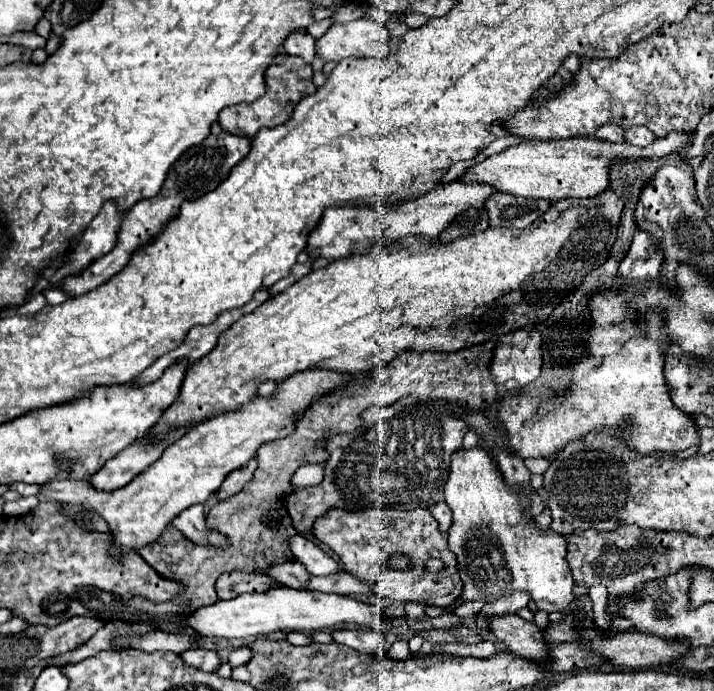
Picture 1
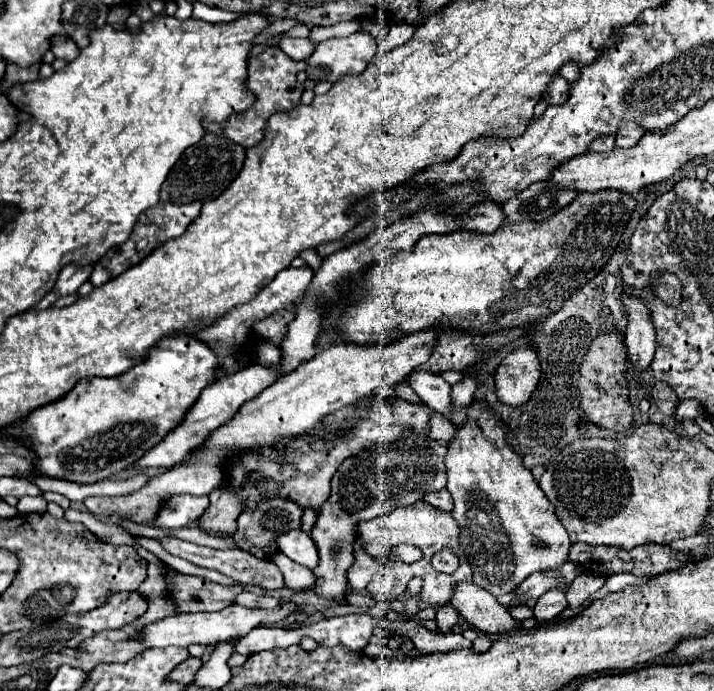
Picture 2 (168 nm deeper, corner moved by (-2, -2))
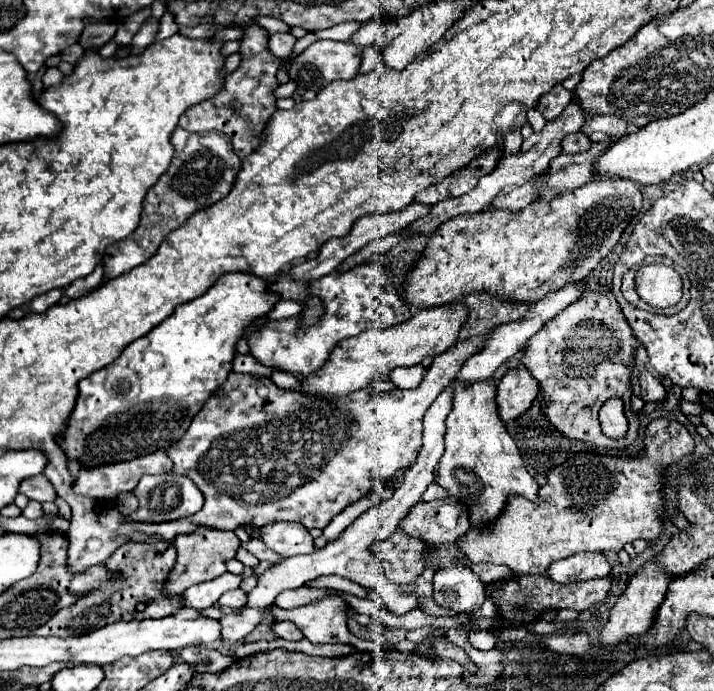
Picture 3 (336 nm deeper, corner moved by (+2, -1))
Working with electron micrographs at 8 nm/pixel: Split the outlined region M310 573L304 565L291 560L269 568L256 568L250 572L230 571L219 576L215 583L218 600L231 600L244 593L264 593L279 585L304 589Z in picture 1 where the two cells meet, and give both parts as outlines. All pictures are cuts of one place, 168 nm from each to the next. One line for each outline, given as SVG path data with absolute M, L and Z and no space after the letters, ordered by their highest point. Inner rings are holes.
M294 560L269 568L256 568L251 572L274 578L274 581L278 581L279 585L292 589L304 589L304 585L308 584L310 577L310 573L306 571L305 566Z
M238 570L223 573L215 583L218 600L235 599L244 593L264 593L277 586L274 578Z

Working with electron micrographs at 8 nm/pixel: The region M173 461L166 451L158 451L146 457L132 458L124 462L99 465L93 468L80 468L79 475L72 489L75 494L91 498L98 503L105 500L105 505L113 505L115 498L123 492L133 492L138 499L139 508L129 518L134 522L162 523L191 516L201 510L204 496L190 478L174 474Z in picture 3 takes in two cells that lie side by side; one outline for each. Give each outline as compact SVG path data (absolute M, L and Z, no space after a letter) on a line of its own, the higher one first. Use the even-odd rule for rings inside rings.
M158 451L146 457L132 458L124 462L114 462L114 464L99 465L93 468L80 468L78 478L72 485L72 489L79 496L91 498L98 503L105 500L105 502L109 502L105 505L113 505L119 494L135 491L135 487L142 476L169 473L173 466L173 461L166 454L166 451Z
M169 473L142 476L135 487L133 494L138 499L139 508L129 518L134 522L141 523L162 523L170 520L178 520L191 516L201 510L204 504L204 496L190 478Z

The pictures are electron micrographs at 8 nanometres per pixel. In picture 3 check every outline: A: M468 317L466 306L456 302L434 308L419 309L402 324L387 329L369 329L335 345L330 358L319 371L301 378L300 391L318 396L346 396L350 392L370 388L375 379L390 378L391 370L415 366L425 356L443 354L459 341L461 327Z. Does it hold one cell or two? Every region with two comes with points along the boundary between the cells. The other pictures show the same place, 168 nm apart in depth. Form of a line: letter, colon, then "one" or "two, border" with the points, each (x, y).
A: one

